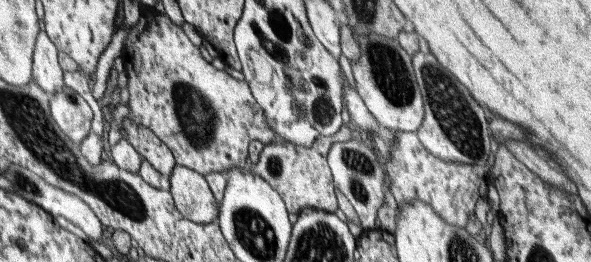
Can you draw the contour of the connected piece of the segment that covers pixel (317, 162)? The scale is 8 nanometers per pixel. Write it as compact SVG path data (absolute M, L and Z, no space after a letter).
M341 124L339 132L333 136L317 136L311 148L301 148L295 144L281 144L281 142L271 142L263 146L257 164L249 166L247 170L261 176L283 200L287 212L299 214L303 208L319 208L323 212L335 214L337 202L333 196L333 176L331 168L327 164L327 152L333 142L345 142L355 136L351 124Z

